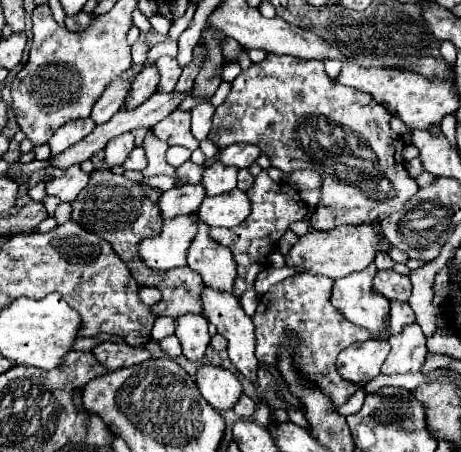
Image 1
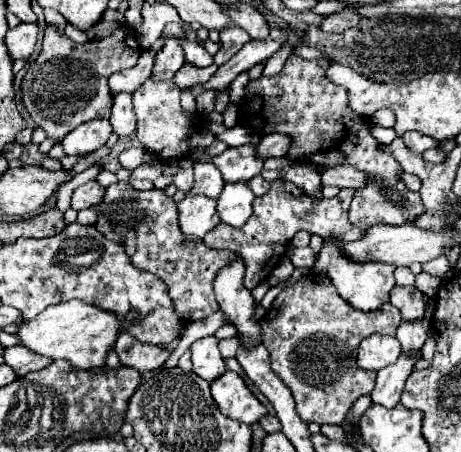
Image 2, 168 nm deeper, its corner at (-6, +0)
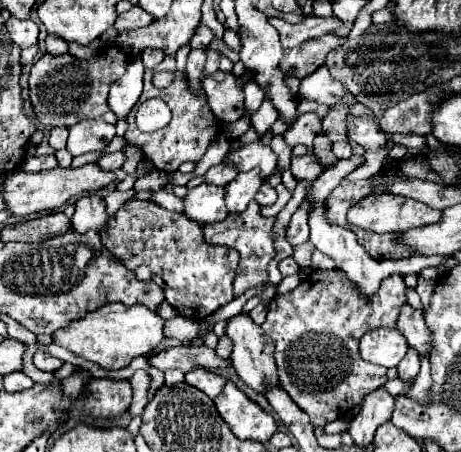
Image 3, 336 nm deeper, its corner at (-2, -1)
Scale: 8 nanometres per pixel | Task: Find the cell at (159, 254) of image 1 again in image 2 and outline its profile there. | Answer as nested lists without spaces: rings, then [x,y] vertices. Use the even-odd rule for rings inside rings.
[[[186,195],[184,201],[178,203],[180,211],[180,229],[186,239],[196,237],[202,239],[208,231],[212,231],[218,223],[220,217],[216,213],[216,201],[208,199],[204,195]]]

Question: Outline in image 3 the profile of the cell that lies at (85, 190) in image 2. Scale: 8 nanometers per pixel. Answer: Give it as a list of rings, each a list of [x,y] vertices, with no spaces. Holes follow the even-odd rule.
[[[90,194],[84,196],[76,202],[76,212],[72,216],[72,228],[80,234],[94,230],[94,232],[102,232],[108,228],[108,214],[106,214],[106,204],[100,196]]]

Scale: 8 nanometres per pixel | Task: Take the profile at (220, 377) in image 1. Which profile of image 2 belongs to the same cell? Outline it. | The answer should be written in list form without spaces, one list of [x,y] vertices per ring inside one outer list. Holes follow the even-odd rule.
[[[226,371],[218,379],[214,379],[210,383],[210,389],[218,409],[230,419],[252,425],[262,415],[266,415],[266,407],[250,393],[242,377],[234,371]]]

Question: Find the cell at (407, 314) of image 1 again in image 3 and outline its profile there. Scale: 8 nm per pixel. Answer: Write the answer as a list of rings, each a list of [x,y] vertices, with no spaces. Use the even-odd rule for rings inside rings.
[[[410,348],[410,352],[404,356],[404,360],[396,366],[398,370],[398,378],[404,382],[414,382],[416,374],[420,372],[420,358],[416,354],[416,350]]]

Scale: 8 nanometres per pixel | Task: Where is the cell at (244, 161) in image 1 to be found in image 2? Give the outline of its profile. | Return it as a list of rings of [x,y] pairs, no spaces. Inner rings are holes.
[[[270,133],[260,139],[256,145],[256,157],[260,161],[266,161],[270,157],[282,157],[290,149],[290,137],[280,133]]]

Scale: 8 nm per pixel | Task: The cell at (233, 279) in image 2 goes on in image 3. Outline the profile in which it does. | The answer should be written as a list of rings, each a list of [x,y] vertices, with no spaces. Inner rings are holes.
[[[238,314],[234,318],[228,320],[228,328],[226,328],[226,336],[230,336],[230,340],[234,342],[234,350],[232,350],[232,366],[236,370],[236,374],[244,380],[246,386],[250,386],[252,390],[264,394],[268,388],[280,386],[278,380],[278,370],[276,370],[276,360],[274,360],[274,342],[264,334],[264,330],[252,322],[250,316],[246,314]]]

